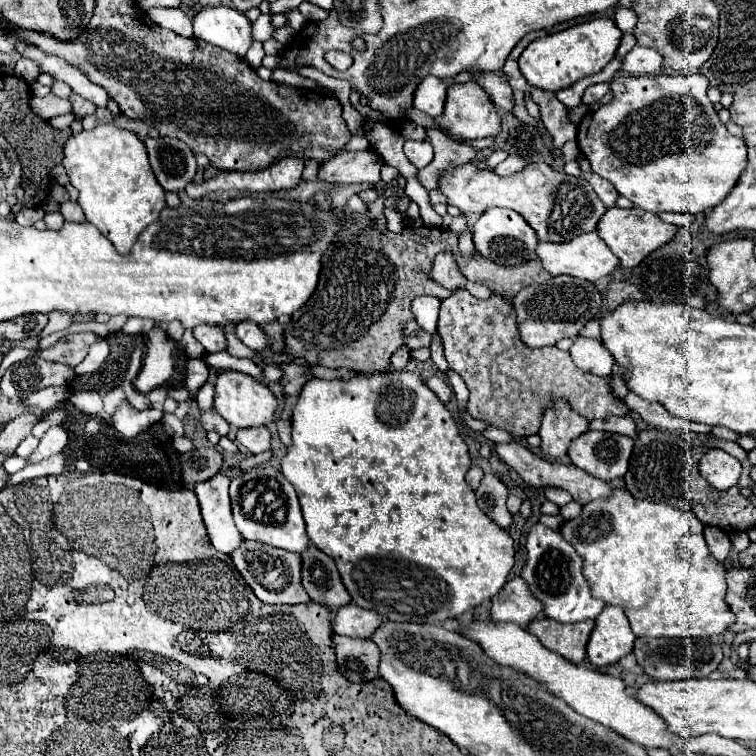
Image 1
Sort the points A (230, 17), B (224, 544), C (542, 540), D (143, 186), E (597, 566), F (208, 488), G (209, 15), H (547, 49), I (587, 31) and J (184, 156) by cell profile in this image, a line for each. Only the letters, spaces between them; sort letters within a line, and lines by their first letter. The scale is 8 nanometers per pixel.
A G
B F
C
D
E
H I
J

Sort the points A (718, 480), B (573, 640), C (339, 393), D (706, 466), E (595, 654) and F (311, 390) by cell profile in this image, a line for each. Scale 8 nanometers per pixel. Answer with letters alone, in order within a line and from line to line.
A D
B
C F
E

